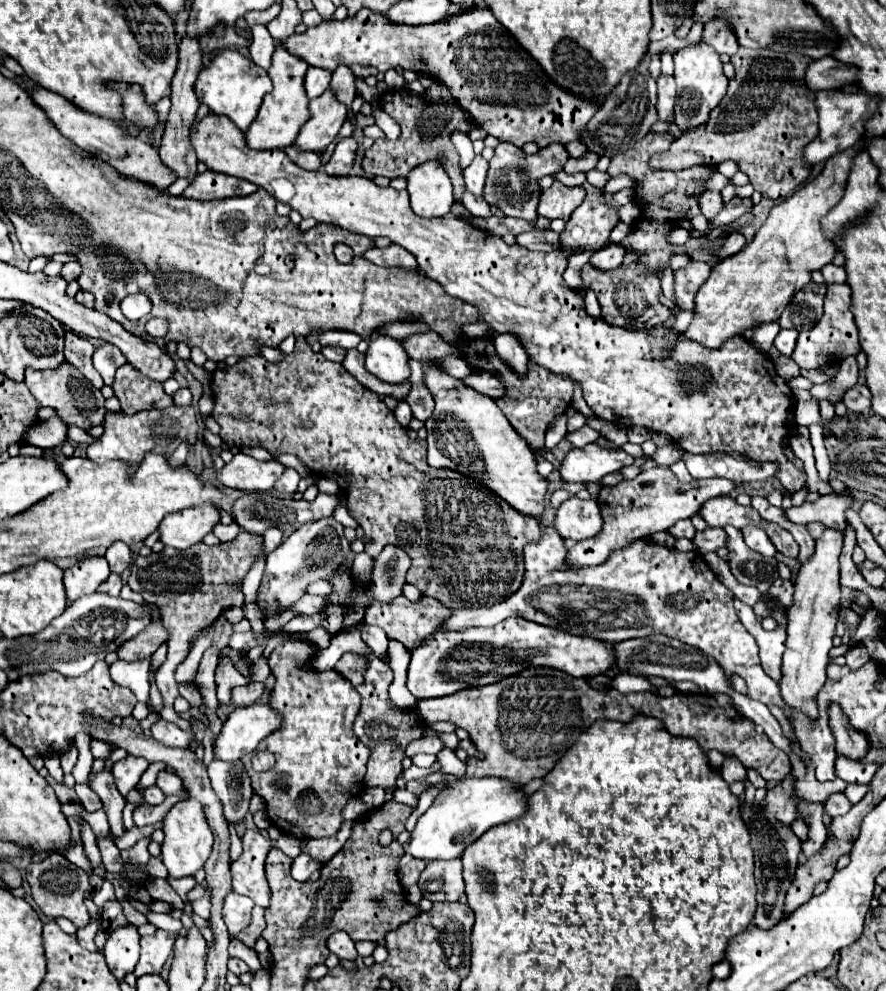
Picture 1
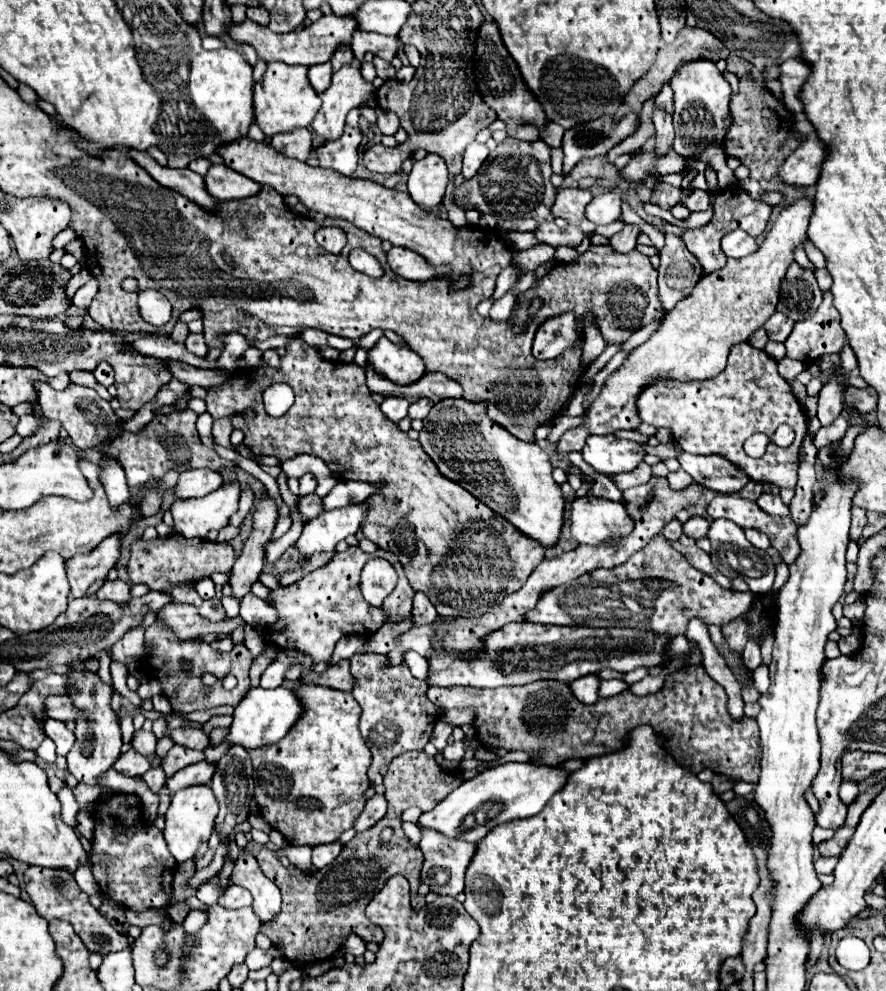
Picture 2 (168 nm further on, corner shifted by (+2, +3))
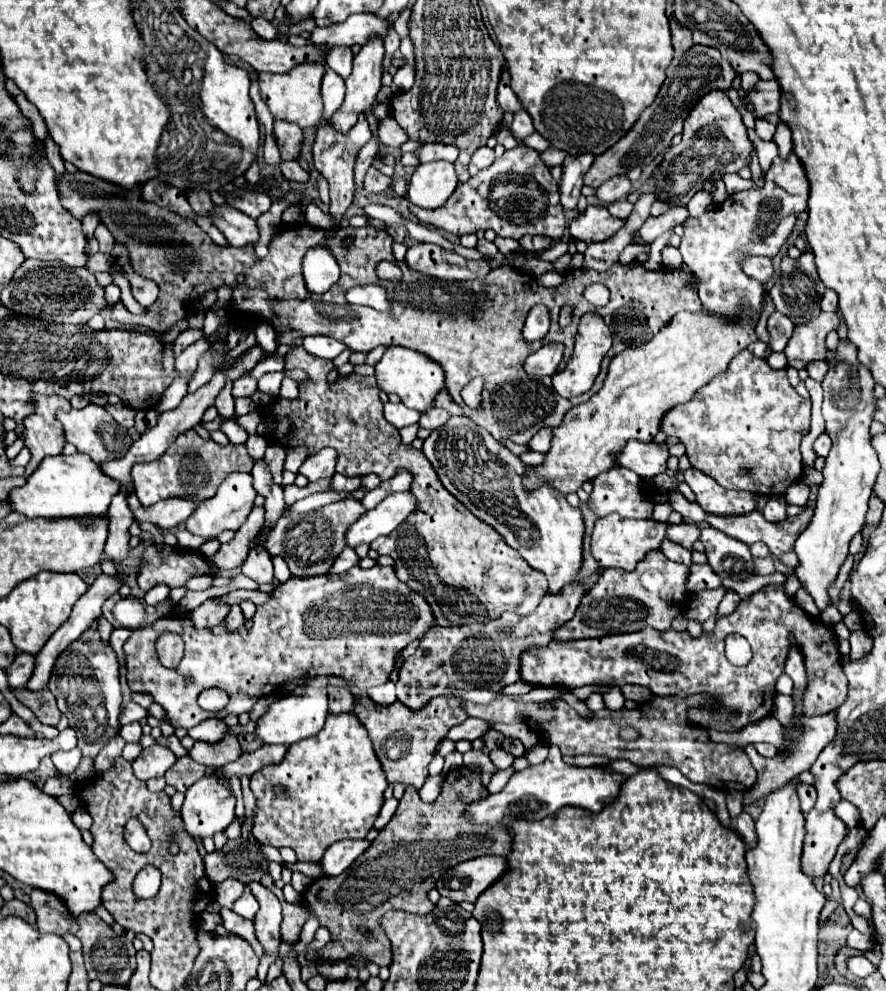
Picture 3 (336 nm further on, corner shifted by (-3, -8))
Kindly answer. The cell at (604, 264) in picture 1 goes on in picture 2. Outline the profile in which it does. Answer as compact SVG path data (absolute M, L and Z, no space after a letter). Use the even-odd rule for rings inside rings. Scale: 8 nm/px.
M626 226L622 232L614 234L610 238L610 248L618 254L624 254L624 252L630 252L636 248L636 238L638 238L640 230L634 228L634 226Z

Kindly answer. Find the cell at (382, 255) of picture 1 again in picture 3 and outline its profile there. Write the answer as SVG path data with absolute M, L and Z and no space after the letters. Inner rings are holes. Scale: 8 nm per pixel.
M433 243L411 245L405 259L409 267L415 271L451 281L479 279L491 271L491 265L487 261L471 261L457 255L455 251L447 251Z

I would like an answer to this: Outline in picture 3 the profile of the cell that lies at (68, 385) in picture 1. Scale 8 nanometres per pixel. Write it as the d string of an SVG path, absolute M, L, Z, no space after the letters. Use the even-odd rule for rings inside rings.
M87 405L85 409L77 411L71 409L69 413L59 411L57 419L63 423L65 429L65 441L75 445L79 453L89 455L95 463L107 463L111 459L119 459L121 455L125 455L125 451L129 451L129 447L133 445L129 433L125 427L121 427L105 409L97 407L97 405Z

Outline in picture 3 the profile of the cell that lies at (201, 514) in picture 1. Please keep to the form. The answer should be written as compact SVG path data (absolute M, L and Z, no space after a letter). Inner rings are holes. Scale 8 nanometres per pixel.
M231 473L229 479L225 479L225 483L221 483L221 487L217 489L217 495L205 503L201 503L193 515L189 515L189 519L185 521L187 525L187 531L191 531L193 535L203 535L203 537L217 537L221 531L225 529L231 529L231 531L237 531L247 515L251 513L253 505L255 505L255 489L253 489L253 477L249 473Z

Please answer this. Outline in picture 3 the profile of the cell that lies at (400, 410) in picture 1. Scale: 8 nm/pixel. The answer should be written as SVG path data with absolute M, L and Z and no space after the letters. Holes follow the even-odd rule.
M385 403L385 419L389 423L393 423L397 429L417 423L419 417L421 417L421 413L405 407L403 403Z

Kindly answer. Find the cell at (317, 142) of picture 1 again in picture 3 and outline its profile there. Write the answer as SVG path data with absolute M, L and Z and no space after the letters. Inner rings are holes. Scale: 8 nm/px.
M371 37L369 43L361 47L361 51L353 59L353 71L345 79L347 93L343 105L337 109L333 119L329 121L337 131L345 133L357 123L359 113L375 103L375 97L381 89L383 75L383 57L385 47L381 37Z

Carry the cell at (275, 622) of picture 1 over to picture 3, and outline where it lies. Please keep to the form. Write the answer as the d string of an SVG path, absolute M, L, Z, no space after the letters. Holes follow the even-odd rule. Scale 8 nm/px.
M207 599L197 609L193 609L189 617L195 623L195 627L213 627L213 625L219 625L227 617L229 609L231 607L219 599Z

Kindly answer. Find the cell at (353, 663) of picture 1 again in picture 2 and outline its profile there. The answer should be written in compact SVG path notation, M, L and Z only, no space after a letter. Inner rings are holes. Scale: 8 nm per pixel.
M340 660L338 664L330 666L322 674L316 674L316 672L306 674L306 676L302 676L302 682L312 682L312 684L344 690L344 692L350 692L354 686L354 678L350 674L350 662L348 660Z

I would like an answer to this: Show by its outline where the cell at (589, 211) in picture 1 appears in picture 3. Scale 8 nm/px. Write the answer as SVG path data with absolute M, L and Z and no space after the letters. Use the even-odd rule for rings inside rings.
M619 199L617 203L609 205L607 209L609 209L609 213L611 213L613 217L617 217L617 219L627 219L627 217L631 215L631 211L633 211L633 205L631 205L627 199Z

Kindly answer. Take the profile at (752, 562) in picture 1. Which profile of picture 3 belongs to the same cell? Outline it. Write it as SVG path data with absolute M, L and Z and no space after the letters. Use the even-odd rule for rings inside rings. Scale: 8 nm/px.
M713 527L701 529L699 541L705 545L705 555L711 569L721 579L731 577L733 581L743 581L753 575L753 557L745 543L729 539L725 533Z

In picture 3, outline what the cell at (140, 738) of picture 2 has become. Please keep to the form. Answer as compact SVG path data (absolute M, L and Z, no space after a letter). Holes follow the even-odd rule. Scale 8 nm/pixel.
M129 723L129 725L123 725L119 735L127 741L127 743L139 743L139 737L141 737L141 725L139 723Z

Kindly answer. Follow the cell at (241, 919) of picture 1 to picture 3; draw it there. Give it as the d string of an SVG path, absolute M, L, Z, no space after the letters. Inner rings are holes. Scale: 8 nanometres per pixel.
M245 887L245 891L243 891L243 895L235 901L235 905L233 905L233 911L237 913L237 915L241 915L241 917L245 917L245 919L253 919L255 917L255 913L257 913L257 909L259 909L259 903L257 903L257 899L255 899L255 895Z

